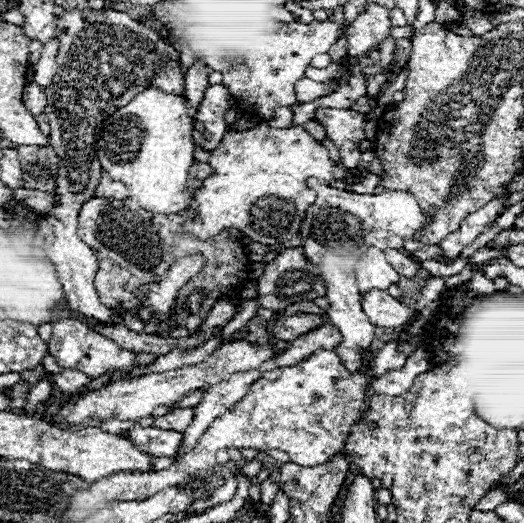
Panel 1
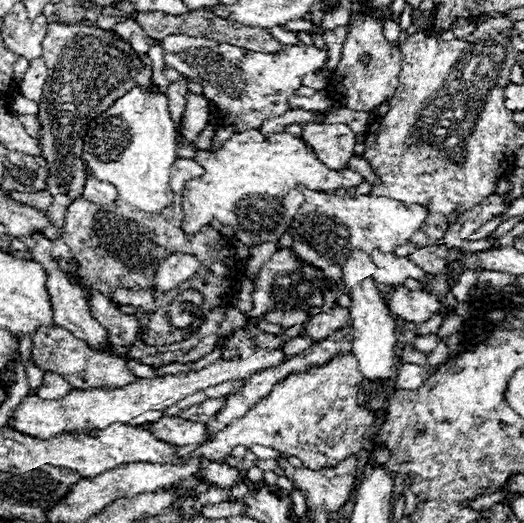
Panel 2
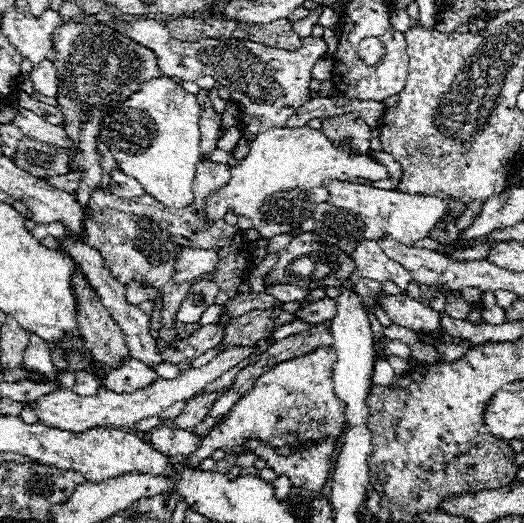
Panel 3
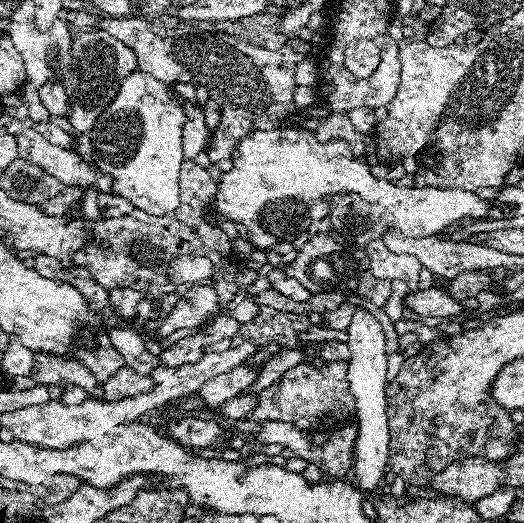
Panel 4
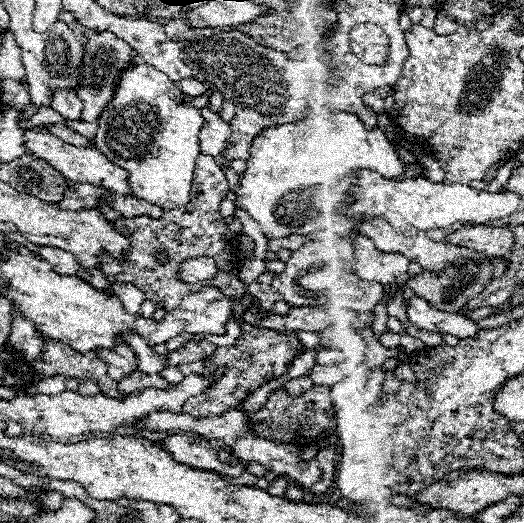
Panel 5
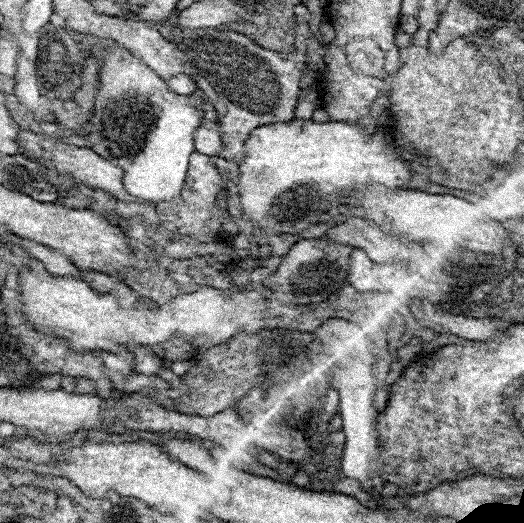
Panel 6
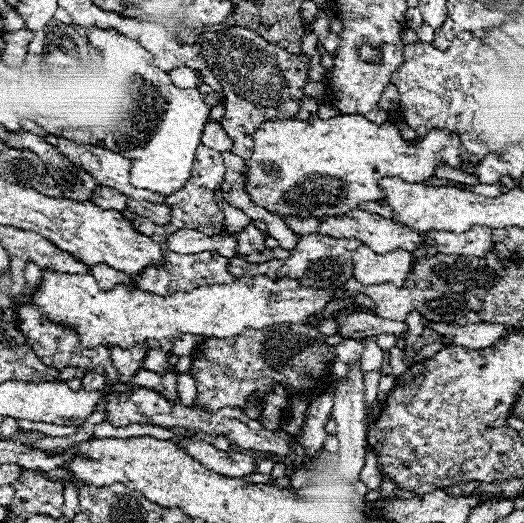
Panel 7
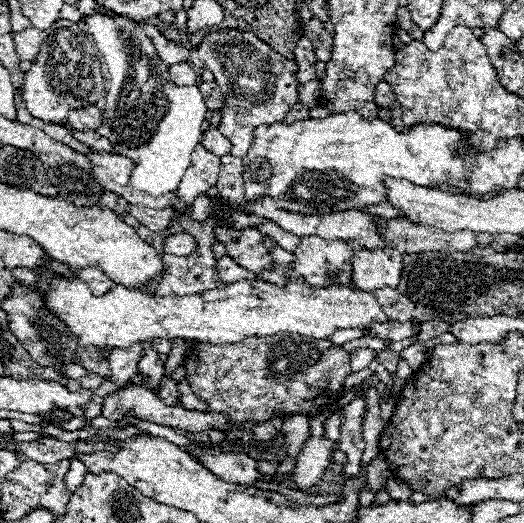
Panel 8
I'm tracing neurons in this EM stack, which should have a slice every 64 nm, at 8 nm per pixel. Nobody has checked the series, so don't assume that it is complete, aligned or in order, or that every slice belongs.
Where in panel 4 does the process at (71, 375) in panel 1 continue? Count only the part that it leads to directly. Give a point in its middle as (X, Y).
(73, 395)

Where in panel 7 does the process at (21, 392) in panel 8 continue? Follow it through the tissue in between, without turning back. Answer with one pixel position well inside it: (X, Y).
(54, 403)

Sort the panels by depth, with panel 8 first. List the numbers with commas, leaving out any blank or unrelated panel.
8, 7, 6, 5, 4, 3, 2, 1

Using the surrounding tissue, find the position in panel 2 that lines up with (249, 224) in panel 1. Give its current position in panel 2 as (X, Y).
(233, 224)

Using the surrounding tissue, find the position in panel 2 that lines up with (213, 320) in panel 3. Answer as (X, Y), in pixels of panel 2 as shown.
(203, 331)

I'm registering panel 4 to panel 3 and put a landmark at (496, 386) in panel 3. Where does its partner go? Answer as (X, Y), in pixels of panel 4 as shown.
(504, 354)

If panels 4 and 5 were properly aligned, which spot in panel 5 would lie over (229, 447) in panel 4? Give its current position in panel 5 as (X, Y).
(214, 463)

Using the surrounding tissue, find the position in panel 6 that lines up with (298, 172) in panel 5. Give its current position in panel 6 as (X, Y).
(290, 171)

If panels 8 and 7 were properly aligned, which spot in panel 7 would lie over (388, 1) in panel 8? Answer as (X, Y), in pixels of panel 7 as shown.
(397, 2)

